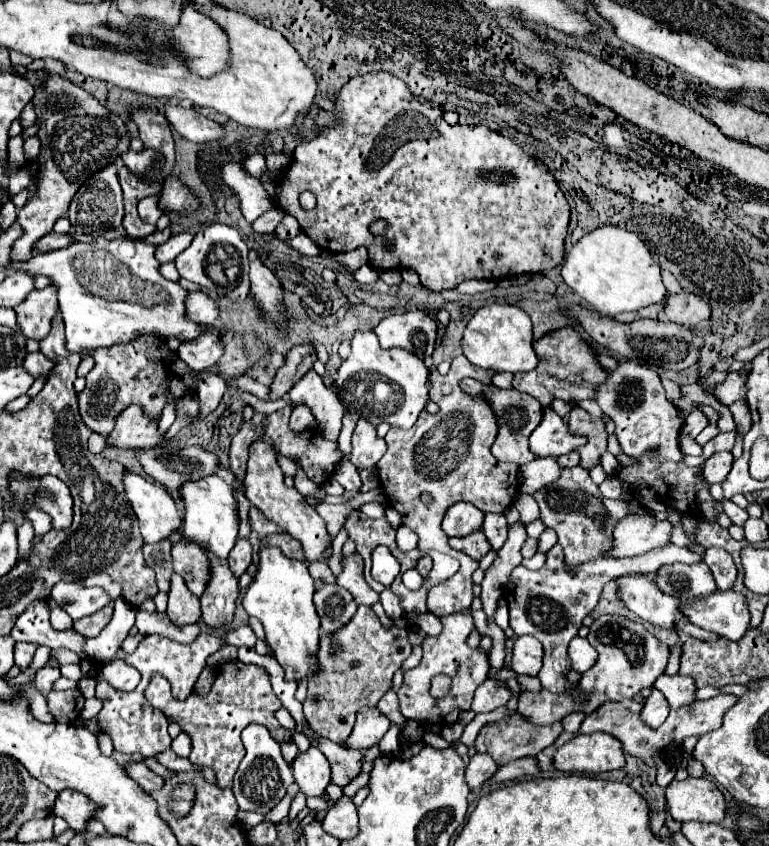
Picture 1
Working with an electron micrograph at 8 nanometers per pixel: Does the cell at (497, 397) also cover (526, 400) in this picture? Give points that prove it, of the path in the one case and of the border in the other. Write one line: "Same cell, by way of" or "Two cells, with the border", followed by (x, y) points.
Same cell, by way of (498, 398)

